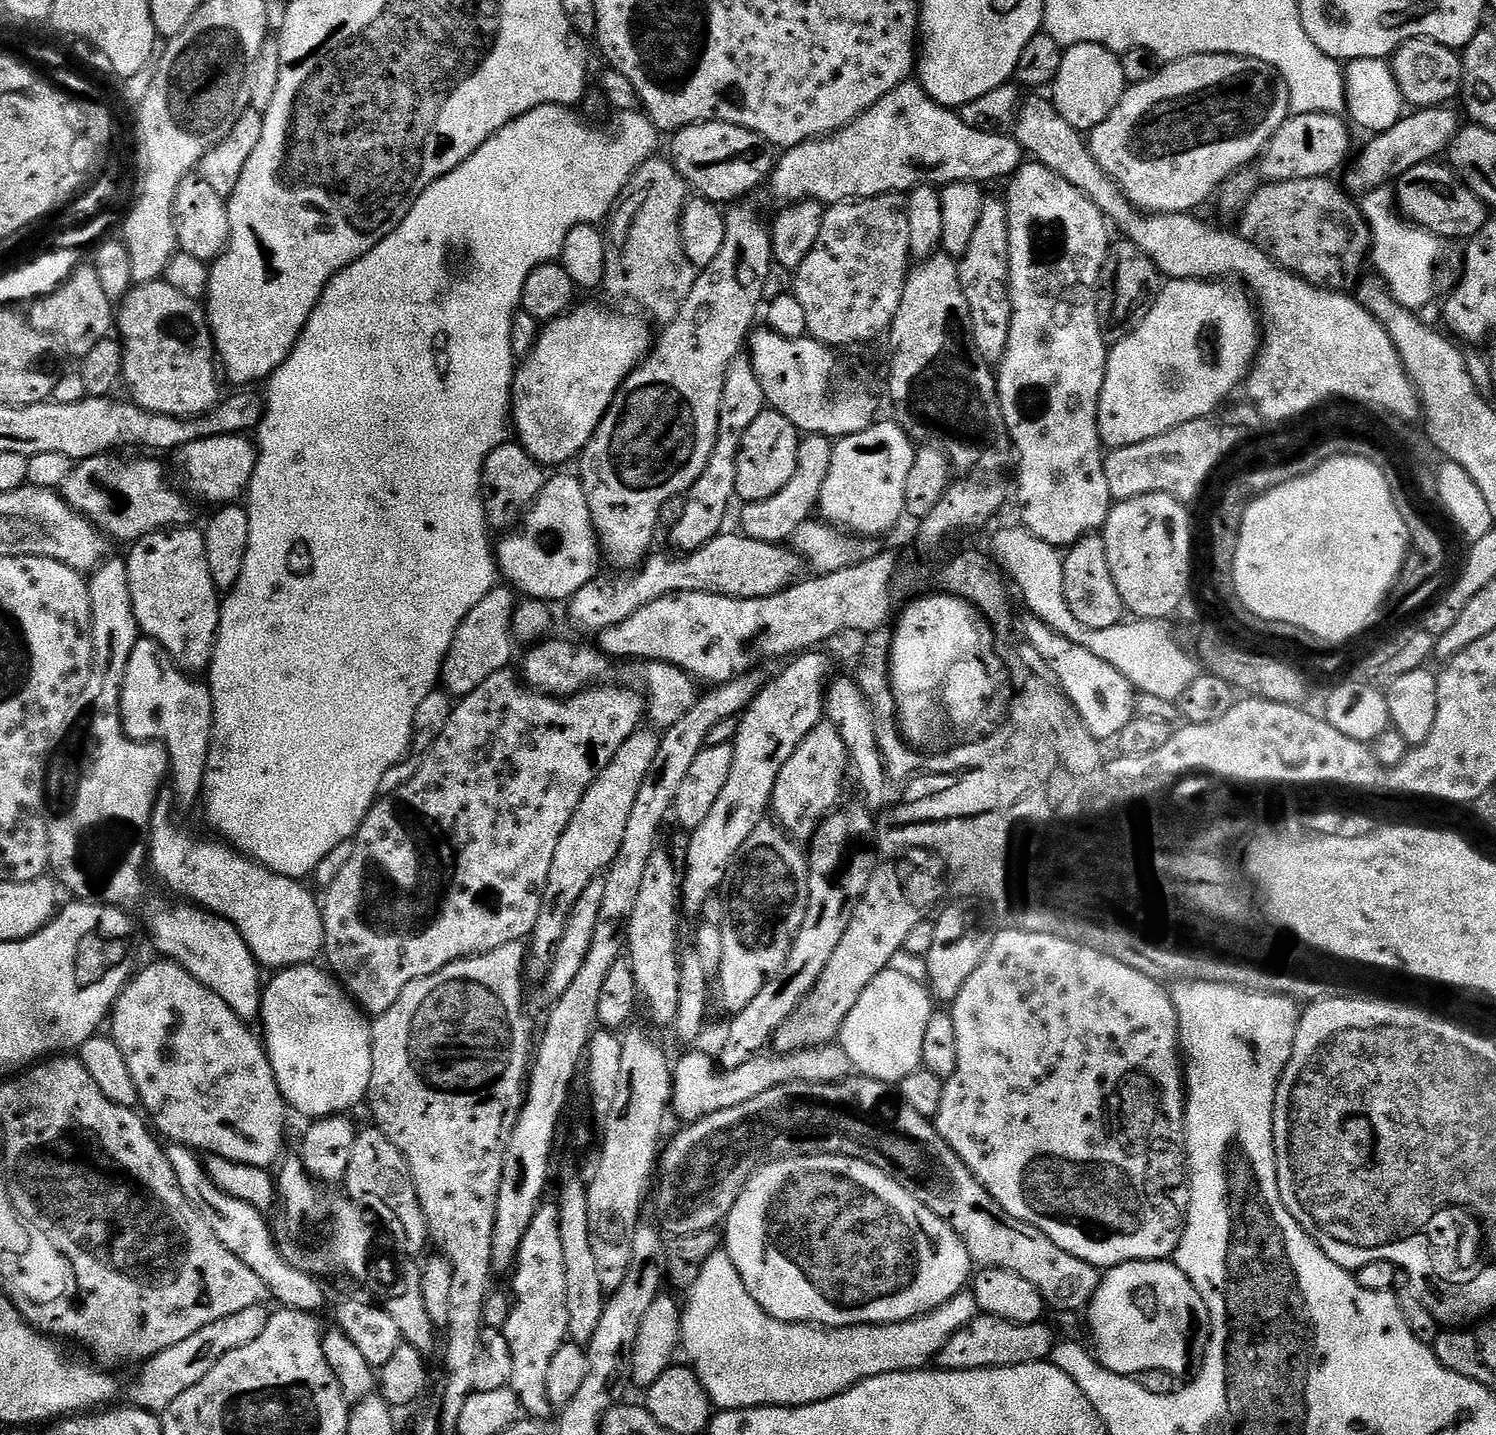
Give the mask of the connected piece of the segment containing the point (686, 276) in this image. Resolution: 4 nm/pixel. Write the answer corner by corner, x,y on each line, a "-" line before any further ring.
653,156
634,173
607,217
605,276
602,288
616,300
633,300
638,307
645,308
660,326
667,326
676,317
678,310
682,310
682,302
690,298
690,290
694,290
698,269
692,265
690,258
686,258
680,233
680,219
684,206
690,199
690,189
687,181
672,165
671,159
664,157
663,160
662,156

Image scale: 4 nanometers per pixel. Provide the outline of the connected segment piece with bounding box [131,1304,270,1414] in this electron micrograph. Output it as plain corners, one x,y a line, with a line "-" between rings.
264,1304
249,1306
246,1310
238,1310
238,1314
230,1314
230,1318
222,1318
218,1322
210,1322
198,1334
190,1334
190,1338
178,1342
178,1346
170,1346
170,1350
162,1350
157,1356
143,1365
140,1378
136,1382
136,1389
132,1392
131,1403
145,1412
162,1414
185,1390
190,1386
202,1382
210,1370
223,1356
230,1354
230,1350
238,1350
238,1346
246,1346
246,1342
254,1342
266,1324
270,1315
269,1309

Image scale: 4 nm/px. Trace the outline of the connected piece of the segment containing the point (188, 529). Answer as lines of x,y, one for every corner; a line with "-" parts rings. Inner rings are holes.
177,526
143,536
126,556
130,598
141,633
156,640
179,668
200,674
212,663
212,647
220,625
222,596
207,566
204,532
196,526

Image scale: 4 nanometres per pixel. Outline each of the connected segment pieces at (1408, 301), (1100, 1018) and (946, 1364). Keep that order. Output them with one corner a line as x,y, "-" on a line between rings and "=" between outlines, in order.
1391,187
1375,188
1373,192
1363,193
1359,201
1360,215
1368,224
1372,235
1372,251
1370,253
1371,267
1376,267
1375,275
1384,281
1388,293
1404,308
1419,313
1436,296
1436,267
1440,264
1440,255
1444,252
1445,241
1424,228
1404,219
1396,207
1396,197
=
1006,929
991,937
982,966
966,978
950,1011
954,1034
958,1038
958,1070
944,1081
942,1106
934,1118
938,1134
966,1162
966,1166
982,1182
982,1186
1006,1210
1022,1222
1042,1230
1054,1246
1090,1262
1101,1270
1125,1264
1131,1260
1168,1260
1175,1257
1186,1227
1189,1193
1180,1183
1186,1180
1186,1152
1182,1147
1184,1134
1184,1102
1186,1085
1180,1051
1180,1023
1172,1004
1169,989
1151,980
1146,974
1122,966
1087,946
1066,937
1020,932
=
978,1314
937,1354
937,1369
945,1372
969,1372
983,1368
1009,1368
1019,1364
1039,1364
1047,1361
1058,1337
1047,1328
1047,1323
1015,1324
1002,1318

